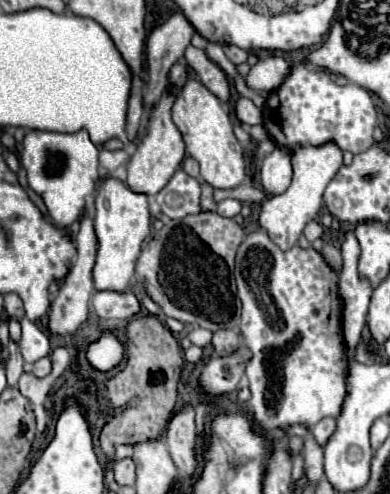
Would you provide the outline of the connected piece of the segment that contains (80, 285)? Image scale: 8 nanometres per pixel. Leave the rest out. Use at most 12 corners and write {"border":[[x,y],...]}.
{"border":[[86,216],[76,260],[54,298],[48,332],[74,334],[88,318],[98,250]]}

